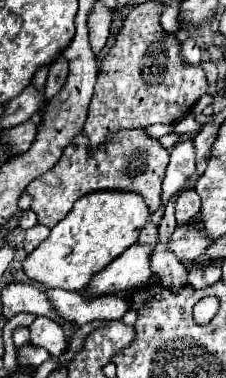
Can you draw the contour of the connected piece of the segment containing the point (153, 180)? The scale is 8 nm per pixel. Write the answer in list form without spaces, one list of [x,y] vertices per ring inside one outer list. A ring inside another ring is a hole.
[[[142,129],[120,131],[106,145],[98,147],[88,153],[88,139],[84,133],[76,135],[74,141],[62,153],[62,159],[44,175],[34,179],[26,193],[32,195],[32,211],[38,215],[38,223],[46,227],[54,227],[66,213],[72,209],[76,199],[86,193],[100,191],[100,189],[122,189],[122,191],[136,191],[146,199],[150,213],[160,209],[160,185],[164,179],[164,171],[168,165],[168,151],[156,141],[146,137]]]

